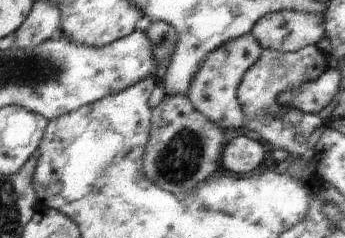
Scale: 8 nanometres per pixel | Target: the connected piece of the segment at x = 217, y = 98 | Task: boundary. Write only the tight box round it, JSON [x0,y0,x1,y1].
[187,33,263,129]

